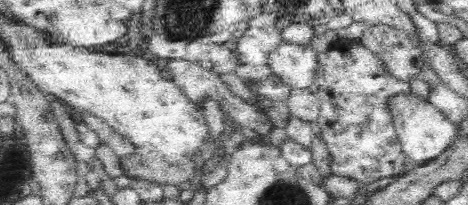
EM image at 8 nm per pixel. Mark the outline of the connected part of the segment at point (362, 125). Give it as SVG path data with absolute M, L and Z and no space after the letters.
M349 43L349 47L345 49L331 48L317 56L318 65L313 73L313 83L308 89L320 103L316 121L326 143L325 151L328 151L331 157L331 173L345 179L355 179L361 186L383 177L401 175L407 156L403 153L402 143L398 139L393 116L386 110L386 101L402 92L411 92L410 85L393 78L381 59L359 43Z

